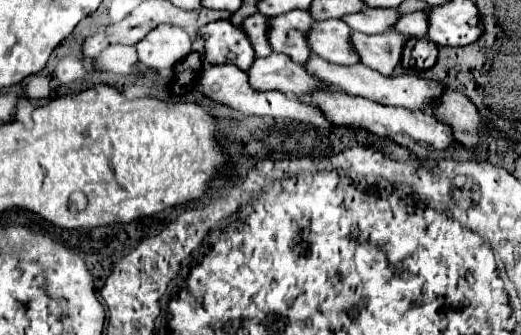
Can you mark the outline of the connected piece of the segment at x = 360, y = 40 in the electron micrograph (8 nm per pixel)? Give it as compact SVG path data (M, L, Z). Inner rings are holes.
M386 30L382 34L362 34L362 32L352 32L354 38L354 48L360 54L360 62L378 70L382 76L390 76L392 70L400 64L404 44L410 40L410 36L396 32L396 30Z

